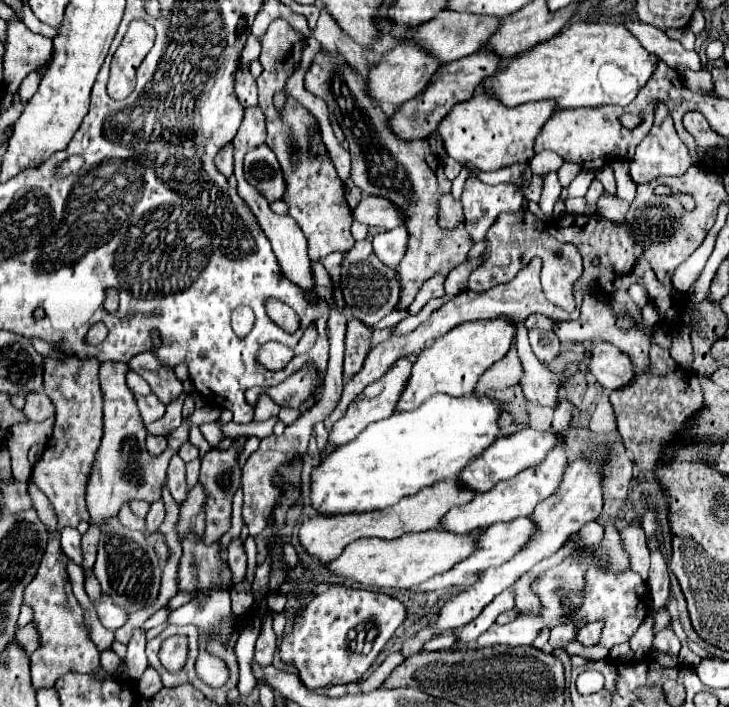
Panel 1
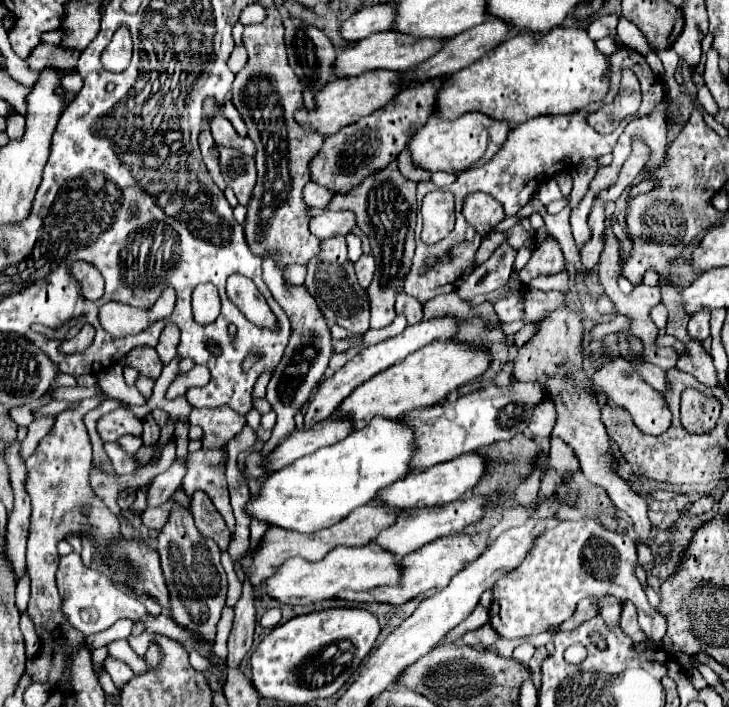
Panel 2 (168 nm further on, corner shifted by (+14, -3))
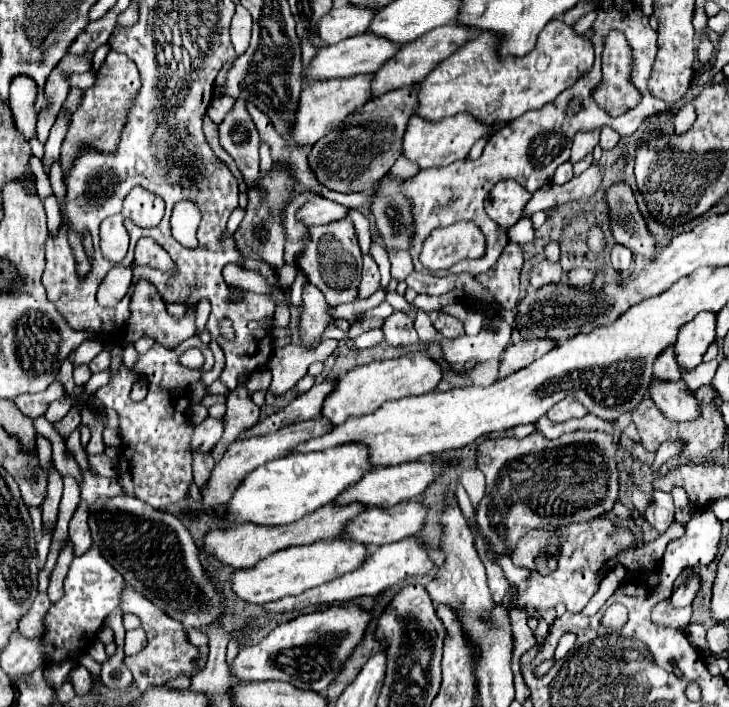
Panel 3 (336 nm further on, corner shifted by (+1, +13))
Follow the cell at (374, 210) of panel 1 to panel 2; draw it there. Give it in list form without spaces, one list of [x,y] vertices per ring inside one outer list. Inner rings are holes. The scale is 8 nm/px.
[[[325,210],[323,214],[315,216],[309,222],[309,230],[317,236],[317,238],[333,238],[333,236],[345,236],[351,232],[351,228],[355,228],[355,216],[353,212],[333,212],[333,210]]]

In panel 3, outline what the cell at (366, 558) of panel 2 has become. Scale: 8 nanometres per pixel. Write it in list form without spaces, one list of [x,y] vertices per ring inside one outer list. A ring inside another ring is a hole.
[[[320,540],[308,546],[294,546],[282,552],[270,554],[268,558],[260,560],[254,568],[234,570],[230,588],[240,600],[246,600],[250,604],[264,604],[264,602],[280,600],[284,596],[302,594],[308,588],[330,582],[346,572],[352,572],[354,568],[360,568],[364,560],[366,560],[364,544],[356,544],[352,540],[334,540],[334,542]]]

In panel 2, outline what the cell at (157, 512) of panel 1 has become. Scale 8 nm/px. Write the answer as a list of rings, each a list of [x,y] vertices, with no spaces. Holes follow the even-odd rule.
[[[175,460],[167,472],[159,474],[151,482],[151,488],[149,488],[149,494],[147,494],[147,504],[149,506],[161,506],[161,504],[165,504],[173,496],[173,492],[177,490],[177,486],[181,486],[183,476],[185,476],[185,464],[179,462],[179,460]]]

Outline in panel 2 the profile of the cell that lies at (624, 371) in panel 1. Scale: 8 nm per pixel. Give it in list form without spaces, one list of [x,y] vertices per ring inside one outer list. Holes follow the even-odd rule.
[[[617,356],[613,360],[605,360],[605,364],[601,368],[597,368],[597,372],[593,372],[593,382],[595,382],[597,388],[601,388],[607,394],[609,402],[613,402],[621,408],[627,408],[631,412],[633,422],[637,424],[637,428],[641,432],[661,434],[669,428],[671,412],[667,408],[665,398],[655,388],[651,388],[645,380],[641,380],[641,376],[633,370],[633,366],[625,358]]]

